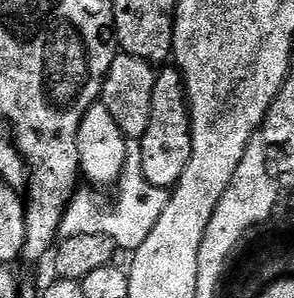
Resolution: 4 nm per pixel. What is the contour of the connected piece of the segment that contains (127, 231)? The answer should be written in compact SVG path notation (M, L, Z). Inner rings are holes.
M130 142L127 146L127 158L121 171L121 179L115 185L117 201L114 204L104 204L93 192L74 191L70 201L65 206L65 213L61 219L60 235L64 238L75 238L75 234L107 234L116 242L118 249L127 250L132 254L155 230L155 222L159 222L159 214L169 201L169 192L164 188L156 188L144 177L143 154L141 145Z

